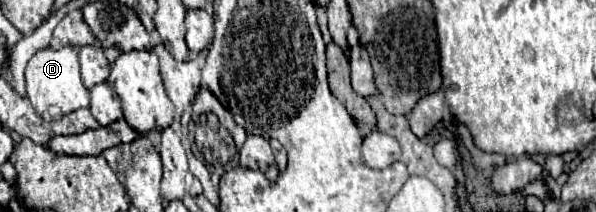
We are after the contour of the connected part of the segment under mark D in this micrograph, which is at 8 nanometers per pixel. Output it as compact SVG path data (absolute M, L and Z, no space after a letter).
M69 45L61 49L47 47L37 51L25 69L25 81L27 81L27 97L35 107L35 111L45 121L57 121L71 111L89 107L89 91L83 87L83 81L81 81L79 59L75 49Z

